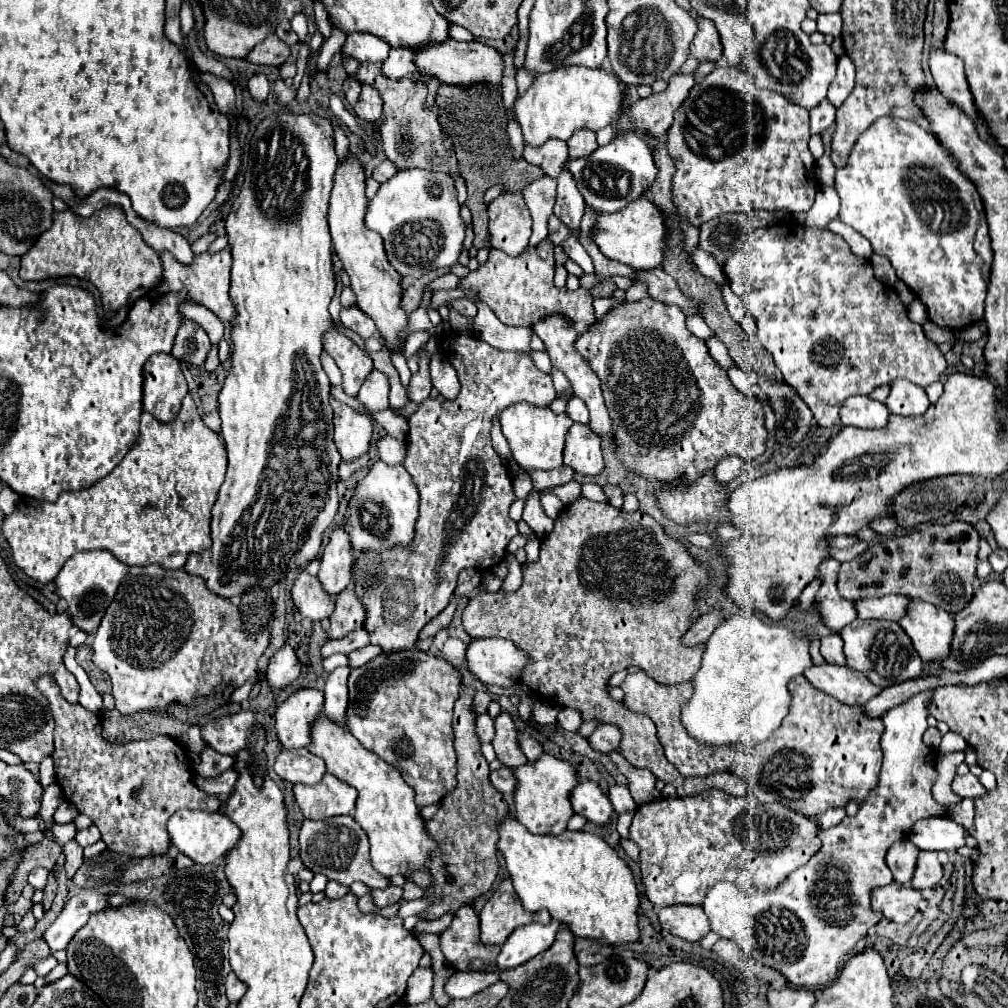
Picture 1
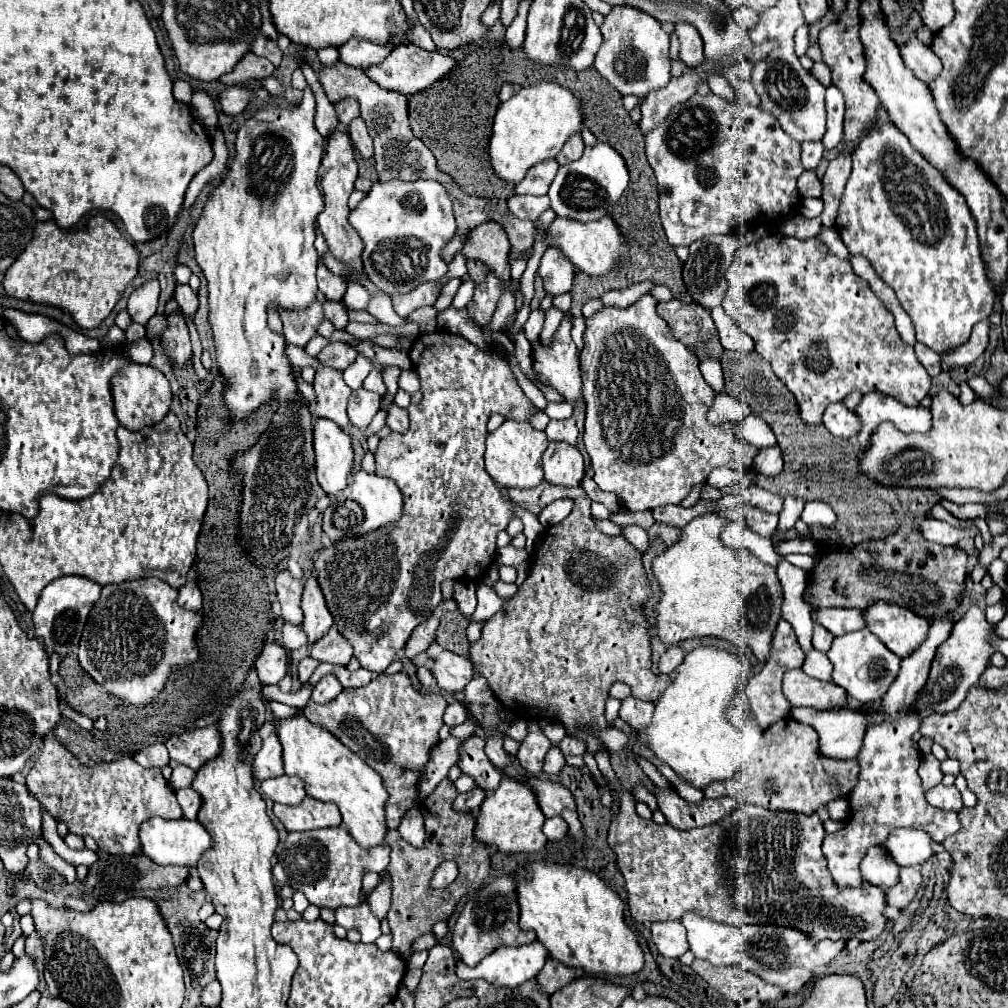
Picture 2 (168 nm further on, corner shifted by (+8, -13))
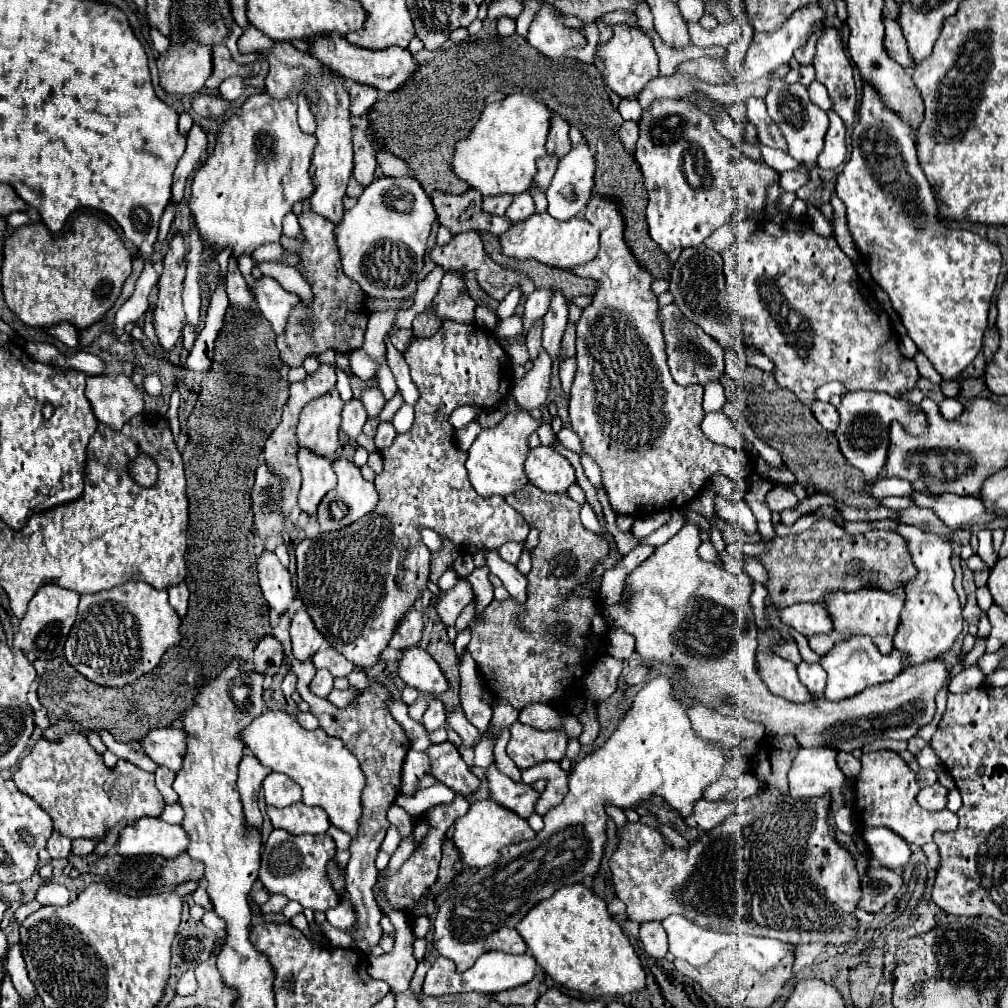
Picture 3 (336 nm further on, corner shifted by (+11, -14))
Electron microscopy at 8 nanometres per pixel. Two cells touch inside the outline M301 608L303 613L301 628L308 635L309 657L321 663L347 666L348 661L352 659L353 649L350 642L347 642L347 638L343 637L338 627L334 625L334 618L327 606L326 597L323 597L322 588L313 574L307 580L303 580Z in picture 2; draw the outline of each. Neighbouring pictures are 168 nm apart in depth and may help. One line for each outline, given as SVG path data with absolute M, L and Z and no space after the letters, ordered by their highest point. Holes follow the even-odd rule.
M313 574L307 580L303 580L301 608L303 613L301 628L308 635L309 645L312 645L322 639L322 636L326 635L329 628L334 625L326 597L323 597L322 588Z
M335 625L329 628L322 639L309 645L309 657L317 662L347 666L352 656L353 649L350 642L347 642L347 638L343 637Z

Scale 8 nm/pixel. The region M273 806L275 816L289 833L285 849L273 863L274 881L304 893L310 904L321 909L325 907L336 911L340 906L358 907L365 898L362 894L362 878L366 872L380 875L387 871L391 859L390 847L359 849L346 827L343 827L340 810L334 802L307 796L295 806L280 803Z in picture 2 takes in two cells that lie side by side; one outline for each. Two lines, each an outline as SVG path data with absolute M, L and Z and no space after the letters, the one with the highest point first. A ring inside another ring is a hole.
M307 796L295 806L275 803L274 814L281 820L285 830L302 832L342 825L340 810L334 802L317 800Z
M343 825L289 832L285 849L274 860L272 877L278 885L289 885L293 890L304 893L310 904L318 908L336 911L340 906L358 907L365 898L362 894L362 878L366 872L380 875L387 871L390 850L388 845L370 850L359 849Z

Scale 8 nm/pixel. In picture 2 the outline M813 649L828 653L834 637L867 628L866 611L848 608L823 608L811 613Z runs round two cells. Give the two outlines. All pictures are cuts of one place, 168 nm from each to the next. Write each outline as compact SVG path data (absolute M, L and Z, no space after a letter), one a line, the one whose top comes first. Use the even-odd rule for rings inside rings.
M823 608L811 613L813 621L818 622L834 637L867 628L866 611L848 608Z
M813 621L813 649L819 650L819 652L828 653L833 641L834 635L831 632L826 631L824 626L818 625L818 622Z

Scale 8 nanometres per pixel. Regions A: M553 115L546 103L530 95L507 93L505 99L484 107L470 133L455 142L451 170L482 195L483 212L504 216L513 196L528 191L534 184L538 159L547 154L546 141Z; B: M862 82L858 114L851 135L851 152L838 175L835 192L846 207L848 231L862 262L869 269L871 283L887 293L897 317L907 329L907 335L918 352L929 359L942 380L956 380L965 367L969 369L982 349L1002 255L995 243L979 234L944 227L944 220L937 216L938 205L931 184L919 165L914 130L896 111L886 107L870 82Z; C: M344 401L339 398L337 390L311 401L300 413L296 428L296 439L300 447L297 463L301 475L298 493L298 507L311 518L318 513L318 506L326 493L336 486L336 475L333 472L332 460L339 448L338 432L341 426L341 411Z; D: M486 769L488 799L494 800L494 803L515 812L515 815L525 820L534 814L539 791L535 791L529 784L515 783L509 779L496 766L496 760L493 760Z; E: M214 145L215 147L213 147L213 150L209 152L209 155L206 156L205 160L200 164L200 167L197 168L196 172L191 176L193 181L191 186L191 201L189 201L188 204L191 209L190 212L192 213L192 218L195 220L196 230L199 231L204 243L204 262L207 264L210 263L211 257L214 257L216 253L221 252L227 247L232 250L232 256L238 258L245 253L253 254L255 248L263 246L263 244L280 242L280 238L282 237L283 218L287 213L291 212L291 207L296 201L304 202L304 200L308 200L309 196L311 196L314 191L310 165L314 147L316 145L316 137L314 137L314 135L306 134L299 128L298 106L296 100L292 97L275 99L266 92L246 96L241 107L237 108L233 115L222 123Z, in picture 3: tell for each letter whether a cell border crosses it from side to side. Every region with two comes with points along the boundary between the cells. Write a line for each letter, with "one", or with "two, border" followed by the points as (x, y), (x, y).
A: two, border (512, 196), (510, 194), (499, 194), (482, 197)
B: one
C: two, border (300, 449), (308, 449), (331, 460)
D: one
E: one

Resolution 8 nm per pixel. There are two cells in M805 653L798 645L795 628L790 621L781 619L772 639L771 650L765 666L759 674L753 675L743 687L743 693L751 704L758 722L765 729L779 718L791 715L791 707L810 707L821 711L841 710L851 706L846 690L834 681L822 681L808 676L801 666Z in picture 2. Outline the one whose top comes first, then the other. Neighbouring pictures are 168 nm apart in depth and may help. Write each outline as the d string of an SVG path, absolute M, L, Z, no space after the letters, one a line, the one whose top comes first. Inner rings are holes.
M781 619L776 627L774 638L772 639L771 650L768 658L765 660L765 666L759 674L753 675L743 687L743 693L751 704L751 709L758 722L765 729L774 724L779 718L785 718L791 715L790 702L783 693L783 679L787 670L800 668L805 659L805 653L798 645L795 628L790 621Z
M802 668L787 670L783 693L791 707L810 707L821 711L841 710L851 706L846 690L834 681L822 681L808 676Z

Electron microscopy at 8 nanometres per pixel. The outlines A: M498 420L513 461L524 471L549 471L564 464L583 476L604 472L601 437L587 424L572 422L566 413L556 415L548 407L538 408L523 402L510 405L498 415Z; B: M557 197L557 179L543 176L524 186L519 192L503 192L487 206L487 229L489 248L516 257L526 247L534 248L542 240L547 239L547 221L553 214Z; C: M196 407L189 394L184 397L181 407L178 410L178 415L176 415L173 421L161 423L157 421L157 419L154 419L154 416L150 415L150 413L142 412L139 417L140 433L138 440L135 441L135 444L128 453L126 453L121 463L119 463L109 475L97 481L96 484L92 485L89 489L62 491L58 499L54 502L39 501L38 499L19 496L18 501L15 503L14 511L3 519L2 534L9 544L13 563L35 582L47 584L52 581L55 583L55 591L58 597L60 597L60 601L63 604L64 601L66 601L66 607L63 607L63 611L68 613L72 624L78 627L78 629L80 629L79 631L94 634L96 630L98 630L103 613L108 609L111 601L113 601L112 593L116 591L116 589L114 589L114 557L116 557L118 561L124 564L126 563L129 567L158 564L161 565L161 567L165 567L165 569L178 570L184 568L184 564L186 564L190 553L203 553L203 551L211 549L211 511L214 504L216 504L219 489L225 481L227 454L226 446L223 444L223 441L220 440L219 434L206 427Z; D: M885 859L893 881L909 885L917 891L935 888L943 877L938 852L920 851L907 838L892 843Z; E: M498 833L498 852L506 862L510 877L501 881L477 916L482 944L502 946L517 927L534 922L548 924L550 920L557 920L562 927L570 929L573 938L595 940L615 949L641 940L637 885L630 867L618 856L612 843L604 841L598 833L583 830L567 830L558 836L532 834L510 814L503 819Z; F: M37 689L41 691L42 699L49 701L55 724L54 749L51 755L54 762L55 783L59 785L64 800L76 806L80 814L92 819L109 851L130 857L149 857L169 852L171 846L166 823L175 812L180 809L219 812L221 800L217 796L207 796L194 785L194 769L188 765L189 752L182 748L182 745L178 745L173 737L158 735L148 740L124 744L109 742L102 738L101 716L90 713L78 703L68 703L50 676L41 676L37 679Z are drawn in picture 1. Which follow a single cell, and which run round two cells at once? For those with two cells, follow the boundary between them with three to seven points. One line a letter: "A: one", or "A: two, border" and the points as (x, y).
A: two, border (573, 422), (566, 431), (562, 445), (563, 463)
B: two, border (519, 192), (532, 221), (531, 232), (527, 242), (528, 246)
C: two, border (114, 556), (103, 548), (78, 551), (61, 567), (53, 581)
D: two, border (920, 851), (917, 854), (913, 875), (910, 878), (911, 885)
E: two, border (510, 877), (514, 892), (521, 904), (531, 911), (544, 909), (551, 919)
F: one

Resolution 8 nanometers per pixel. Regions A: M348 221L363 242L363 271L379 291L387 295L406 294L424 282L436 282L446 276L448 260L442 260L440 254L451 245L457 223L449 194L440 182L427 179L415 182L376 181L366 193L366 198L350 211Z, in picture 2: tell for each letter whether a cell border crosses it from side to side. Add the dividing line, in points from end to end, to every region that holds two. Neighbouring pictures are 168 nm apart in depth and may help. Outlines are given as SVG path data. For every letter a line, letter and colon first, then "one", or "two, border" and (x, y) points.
A: one

